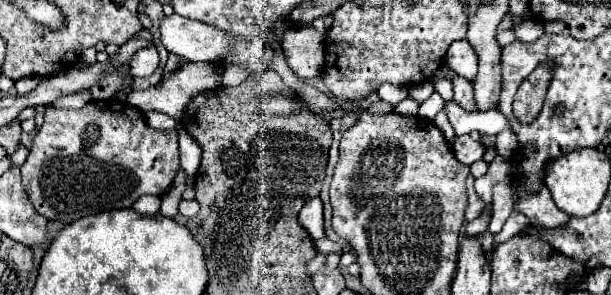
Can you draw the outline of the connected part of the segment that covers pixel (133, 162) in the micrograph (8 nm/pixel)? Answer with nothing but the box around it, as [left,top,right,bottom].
[21,98,179,224]

